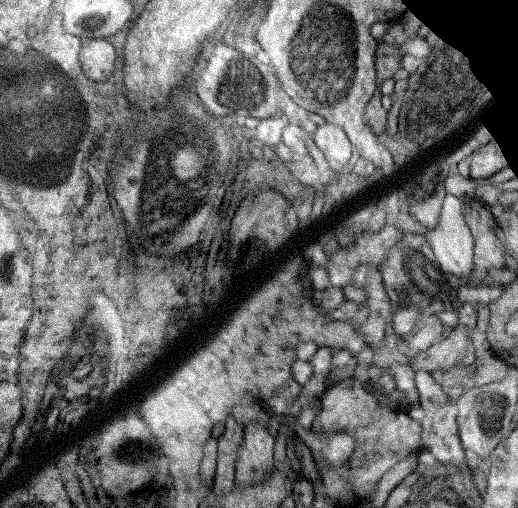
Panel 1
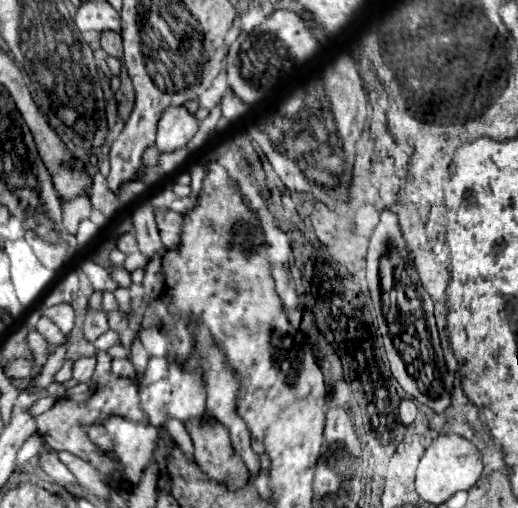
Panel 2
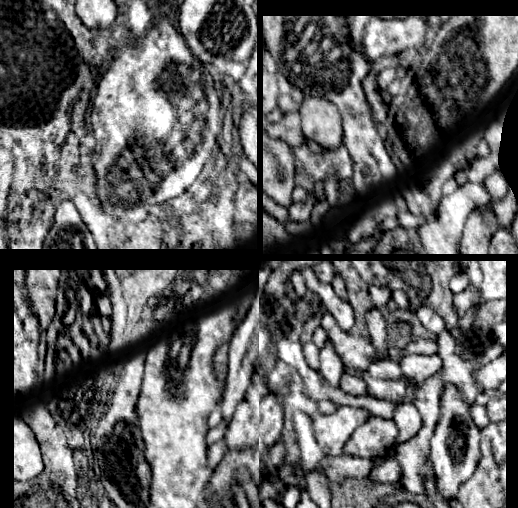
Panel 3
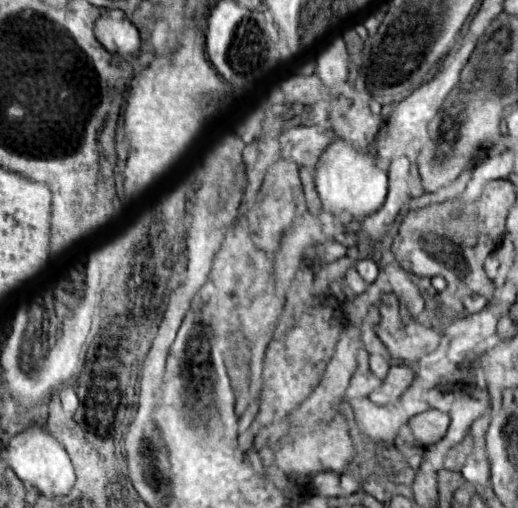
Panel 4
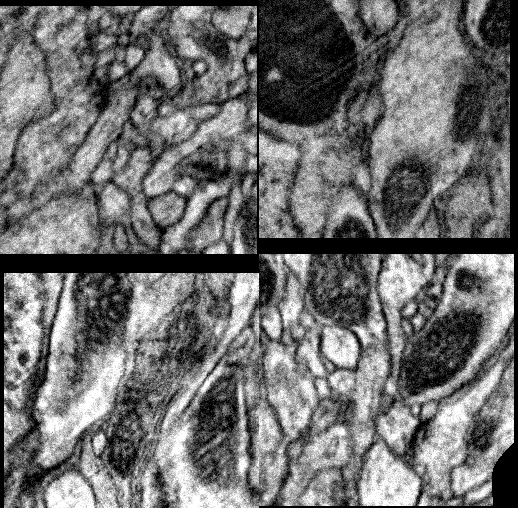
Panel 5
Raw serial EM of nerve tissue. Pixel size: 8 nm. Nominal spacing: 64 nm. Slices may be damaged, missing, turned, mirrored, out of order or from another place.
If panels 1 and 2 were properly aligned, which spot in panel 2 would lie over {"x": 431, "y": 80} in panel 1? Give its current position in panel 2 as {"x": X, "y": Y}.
{"x": 73, "y": 54}

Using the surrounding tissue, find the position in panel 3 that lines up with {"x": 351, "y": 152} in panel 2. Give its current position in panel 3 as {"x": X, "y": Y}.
{"x": 105, "y": 162}

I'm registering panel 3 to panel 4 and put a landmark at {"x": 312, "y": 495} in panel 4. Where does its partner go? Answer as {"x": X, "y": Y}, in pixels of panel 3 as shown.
{"x": 259, "y": 503}

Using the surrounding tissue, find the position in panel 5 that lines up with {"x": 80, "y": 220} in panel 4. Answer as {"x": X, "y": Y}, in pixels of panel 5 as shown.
{"x": 325, "y": 178}

